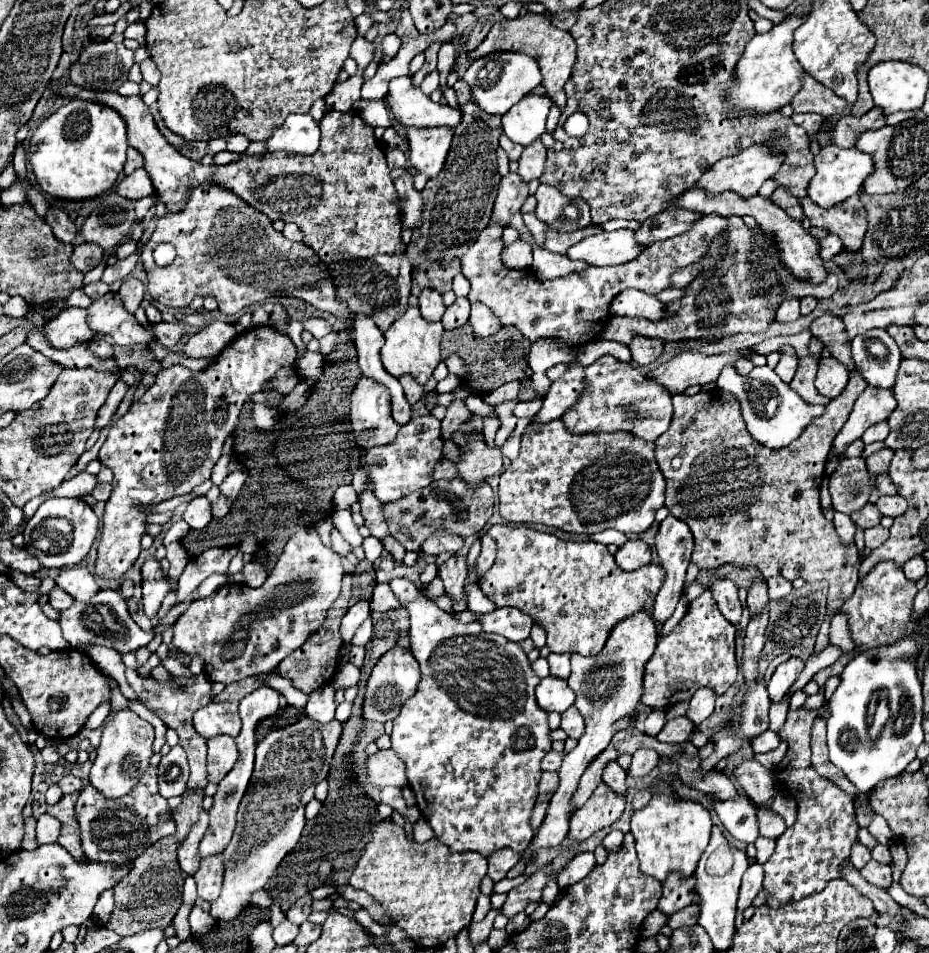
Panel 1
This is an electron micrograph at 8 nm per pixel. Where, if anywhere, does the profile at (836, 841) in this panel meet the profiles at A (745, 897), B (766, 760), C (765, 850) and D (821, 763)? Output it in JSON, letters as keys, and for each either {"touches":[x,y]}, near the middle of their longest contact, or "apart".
{"A":{"touches":[764,875]},"B":{"touches":[785,753]},"C":{"touches":[772,852]},"D":{"touches":[816,770]}}

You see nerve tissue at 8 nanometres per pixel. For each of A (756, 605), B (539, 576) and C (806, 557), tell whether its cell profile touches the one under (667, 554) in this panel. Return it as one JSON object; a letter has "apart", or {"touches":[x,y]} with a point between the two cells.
{"A":"apart","B":{"touches":[659,587]},"C":{"touches":[689,530]}}

